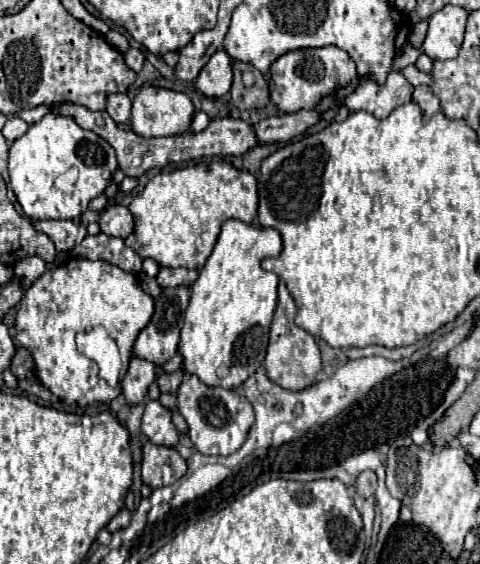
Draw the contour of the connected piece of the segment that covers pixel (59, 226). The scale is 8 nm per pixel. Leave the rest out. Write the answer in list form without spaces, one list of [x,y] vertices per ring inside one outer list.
[[[35,221],[33,225],[35,229],[49,235],[57,251],[71,251],[75,247],[79,235],[77,221]]]

